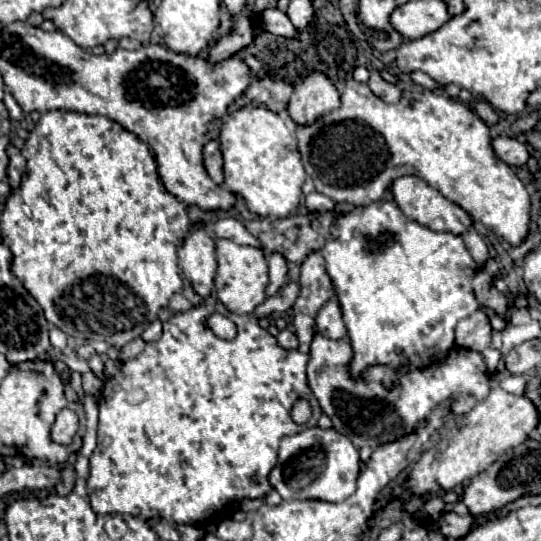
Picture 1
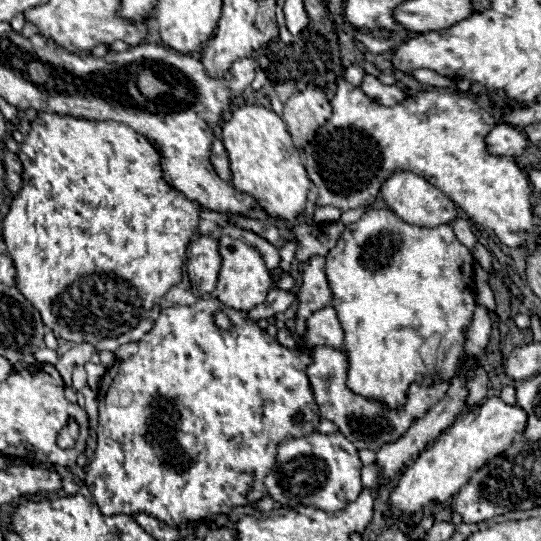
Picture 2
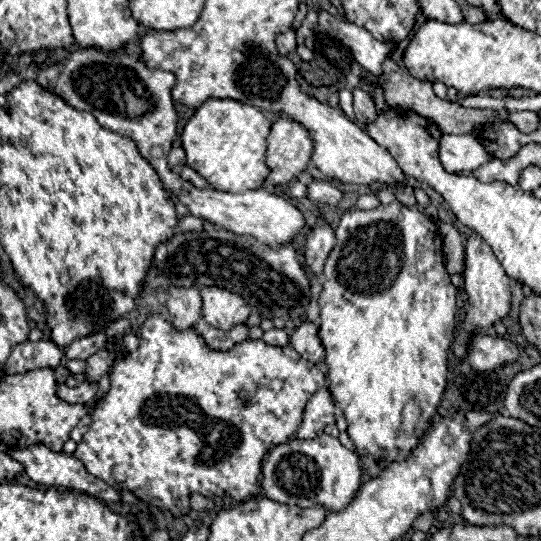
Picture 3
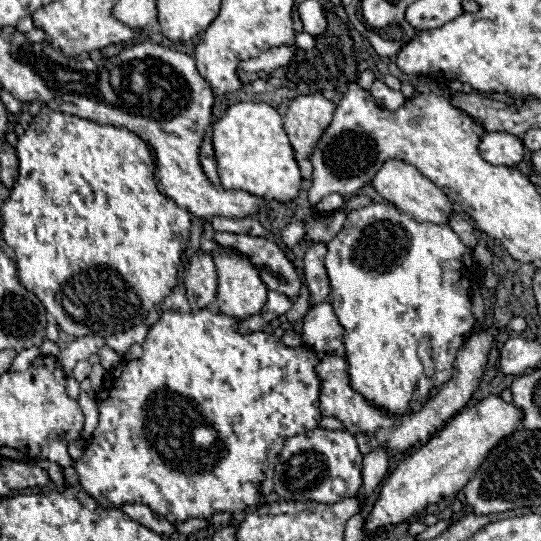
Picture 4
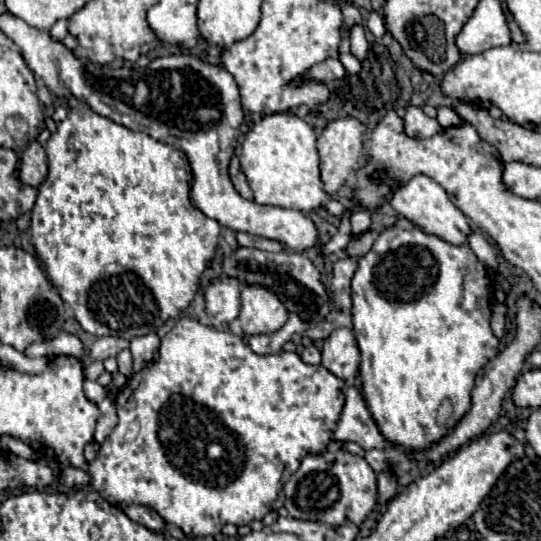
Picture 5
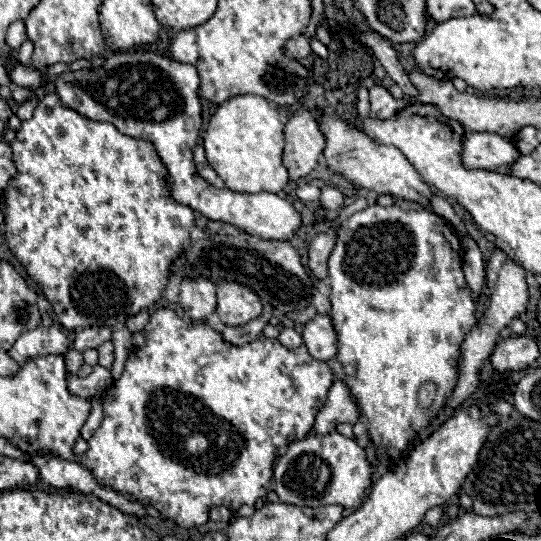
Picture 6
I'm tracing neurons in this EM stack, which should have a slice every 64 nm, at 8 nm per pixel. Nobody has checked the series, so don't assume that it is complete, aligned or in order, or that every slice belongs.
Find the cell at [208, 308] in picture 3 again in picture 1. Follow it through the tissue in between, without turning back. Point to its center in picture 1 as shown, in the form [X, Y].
[242, 276]

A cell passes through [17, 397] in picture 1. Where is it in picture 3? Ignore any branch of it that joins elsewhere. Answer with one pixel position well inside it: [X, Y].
[19, 411]

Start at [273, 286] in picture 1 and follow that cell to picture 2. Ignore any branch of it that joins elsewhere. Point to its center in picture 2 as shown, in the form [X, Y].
[287, 253]

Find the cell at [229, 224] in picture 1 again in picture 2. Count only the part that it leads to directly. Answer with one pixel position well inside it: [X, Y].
[271, 257]

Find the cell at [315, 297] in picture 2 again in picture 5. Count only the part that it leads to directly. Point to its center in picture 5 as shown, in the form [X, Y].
[342, 273]

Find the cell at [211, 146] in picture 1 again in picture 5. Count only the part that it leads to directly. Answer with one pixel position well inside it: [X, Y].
[238, 180]

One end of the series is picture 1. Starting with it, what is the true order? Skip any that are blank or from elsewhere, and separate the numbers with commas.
1, 2, 4, 5, 6, 3

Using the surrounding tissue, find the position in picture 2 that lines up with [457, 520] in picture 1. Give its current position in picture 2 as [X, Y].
[449, 528]

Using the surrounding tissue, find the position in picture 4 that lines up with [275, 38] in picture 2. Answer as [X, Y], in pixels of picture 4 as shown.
[284, 38]

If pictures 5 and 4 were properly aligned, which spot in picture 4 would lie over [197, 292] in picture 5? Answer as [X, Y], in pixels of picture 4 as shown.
[173, 282]

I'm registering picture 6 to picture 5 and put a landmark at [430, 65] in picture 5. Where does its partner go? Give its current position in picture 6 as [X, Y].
[391, 40]

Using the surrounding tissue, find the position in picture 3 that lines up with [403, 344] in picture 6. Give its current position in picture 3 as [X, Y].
[388, 347]

